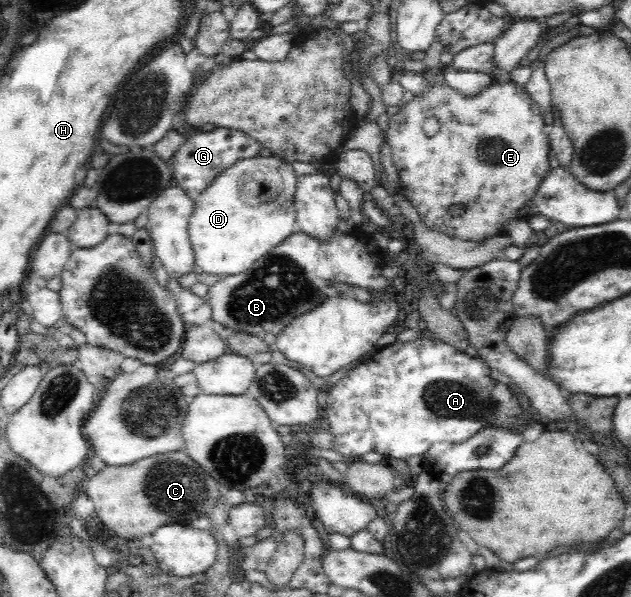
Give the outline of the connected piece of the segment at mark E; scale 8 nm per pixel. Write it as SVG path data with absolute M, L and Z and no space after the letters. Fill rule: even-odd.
M437 79L435 82L432 82L424 94L412 98L412 100L400 108L397 114L389 118L389 128L386 136L386 140L388 140L388 144L392 149L393 164L400 178L400 192L412 202L412 206L416 208L421 221L430 230L468 241L479 241L498 235L500 233L500 226L506 224L508 220L516 219L518 208L524 206L526 202L530 202L530 198L536 192L536 186L542 182L544 174L551 168L548 163L548 150L550 150L549 135L546 131L544 121L540 117L541 107L539 104L527 93L525 88L518 87L513 82L506 82L506 84L494 83L487 89L482 94L478 94L478 96L465 98L462 94L456 92L456 90L448 87L445 81ZM430 117L435 117L440 124L440 130L432 138L426 137L422 129L424 121ZM452 204L464 204L466 211L461 216L452 217L448 214L448 206L452 206Z

